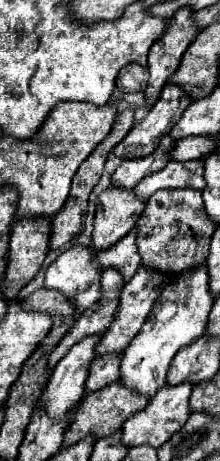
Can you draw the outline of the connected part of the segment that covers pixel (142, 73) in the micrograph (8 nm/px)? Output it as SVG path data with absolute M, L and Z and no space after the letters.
M129 64L129 66L125 66L123 68L123 72L129 72L129 74L133 74L133 78L141 84L141 88L145 88L147 86L147 80L149 80L149 70L145 68L145 66L141 66L141 64Z

